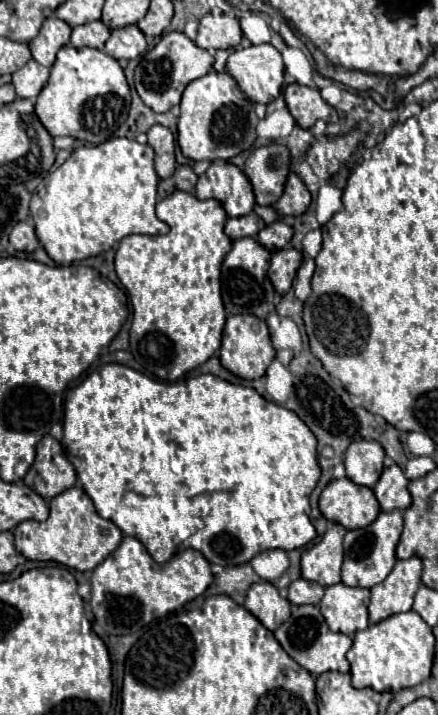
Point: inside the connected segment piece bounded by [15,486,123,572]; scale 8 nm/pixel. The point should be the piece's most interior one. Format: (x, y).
(74, 535)

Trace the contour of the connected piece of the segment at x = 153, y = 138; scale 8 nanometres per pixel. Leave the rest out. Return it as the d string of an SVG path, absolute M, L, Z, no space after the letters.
M155 124L147 132L149 144L155 150L155 170L159 178L167 178L175 170L175 138L169 128Z

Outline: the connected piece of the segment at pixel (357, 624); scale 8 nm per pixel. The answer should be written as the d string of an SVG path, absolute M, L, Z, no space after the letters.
M333 584L325 588L321 600L321 614L333 632L355 634L369 626L369 590Z

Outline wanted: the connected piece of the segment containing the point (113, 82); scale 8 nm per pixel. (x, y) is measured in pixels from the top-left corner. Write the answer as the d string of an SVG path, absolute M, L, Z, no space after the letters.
M67 44L57 52L49 82L37 96L35 112L51 136L73 136L77 140L101 144L127 120L129 104L129 84L115 58L95 48L75 48Z

